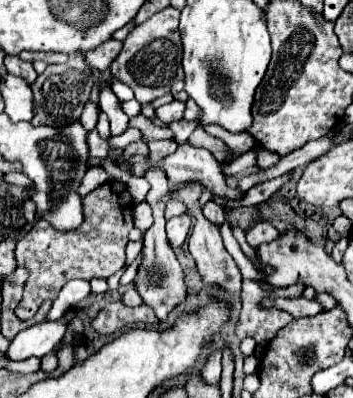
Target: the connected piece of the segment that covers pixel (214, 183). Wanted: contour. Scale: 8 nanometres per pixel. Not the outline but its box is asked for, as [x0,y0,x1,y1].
[128,144,228,196]

